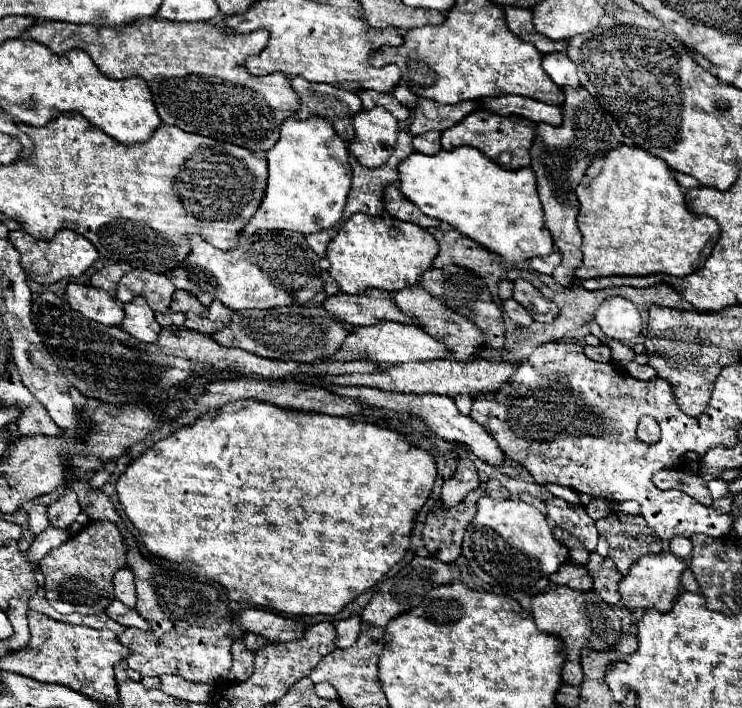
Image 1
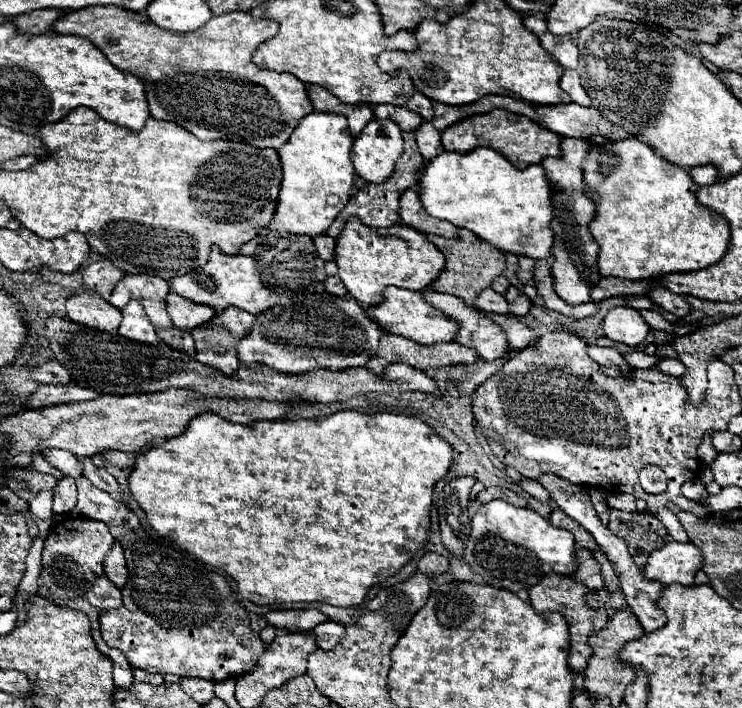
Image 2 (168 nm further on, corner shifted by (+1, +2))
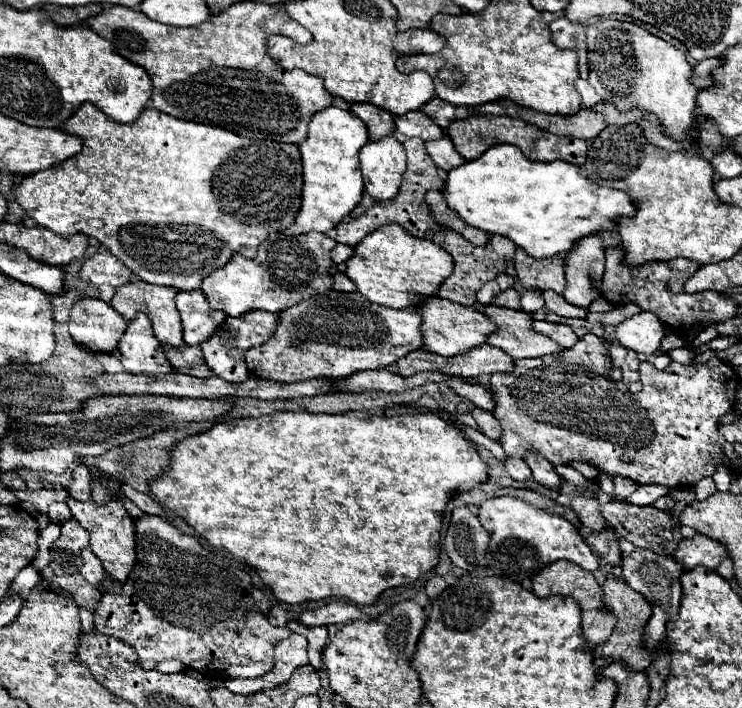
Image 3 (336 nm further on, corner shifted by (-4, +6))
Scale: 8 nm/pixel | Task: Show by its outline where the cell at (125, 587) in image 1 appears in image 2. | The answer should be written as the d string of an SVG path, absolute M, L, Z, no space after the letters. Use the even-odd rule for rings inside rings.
M115 541L113 549L105 555L103 571L119 589L125 585L125 581L127 581L127 567L125 567L125 557L123 557L123 549L121 549L119 541Z

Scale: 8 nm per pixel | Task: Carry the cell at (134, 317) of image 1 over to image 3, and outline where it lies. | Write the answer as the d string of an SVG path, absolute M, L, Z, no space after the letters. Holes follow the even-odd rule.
M138 313L132 321L128 321L118 349L122 353L122 365L128 373L160 375L172 371L164 347L154 337L152 323L144 313Z

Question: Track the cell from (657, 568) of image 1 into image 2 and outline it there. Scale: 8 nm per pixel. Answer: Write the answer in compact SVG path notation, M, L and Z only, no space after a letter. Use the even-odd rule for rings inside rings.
M671 541L657 553L649 555L645 565L645 575L649 579L659 579L665 587L673 583L693 585L695 573L703 567L703 555L693 543Z

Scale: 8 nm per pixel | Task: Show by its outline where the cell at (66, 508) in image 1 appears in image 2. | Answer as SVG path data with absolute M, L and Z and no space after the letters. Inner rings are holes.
M65 477L55 489L55 497L53 497L53 513L61 515L61 513L69 513L75 509L77 503L77 487L73 485L73 477Z

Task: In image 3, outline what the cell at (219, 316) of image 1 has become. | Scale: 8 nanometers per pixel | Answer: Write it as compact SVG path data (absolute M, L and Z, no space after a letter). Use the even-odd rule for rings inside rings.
M248 311L240 317L226 317L226 321L222 323L220 329L214 331L212 337L208 337L200 347L206 359L206 365L210 367L212 372L218 377L233 383L244 381L250 373L244 361L244 353L250 347L262 345L264 341L268 341L274 333L274 325L276 325L278 315L276 313L266 313L266 311Z

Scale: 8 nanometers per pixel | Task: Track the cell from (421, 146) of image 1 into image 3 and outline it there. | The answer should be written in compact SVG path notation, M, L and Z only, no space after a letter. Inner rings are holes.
M448 135L434 139L434 141L426 141L426 151L432 157L432 161L444 171L448 171L452 165L464 163L464 159L458 155L458 151L454 149L454 143L450 141Z

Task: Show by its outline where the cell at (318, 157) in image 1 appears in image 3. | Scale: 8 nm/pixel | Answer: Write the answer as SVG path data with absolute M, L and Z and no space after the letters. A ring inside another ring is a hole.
M326 107L318 111L310 125L306 139L298 145L302 155L302 203L294 223L286 229L286 235L302 235L310 231L326 233L334 229L350 211L360 203L364 181L358 165L358 153L368 143L368 131L362 119L352 111L340 107Z

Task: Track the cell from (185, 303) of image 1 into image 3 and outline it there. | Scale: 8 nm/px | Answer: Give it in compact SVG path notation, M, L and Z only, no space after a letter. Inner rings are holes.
M200 289L198 291L178 291L176 307L182 317L186 345L200 345L226 319L222 311L210 307L210 303L206 301Z

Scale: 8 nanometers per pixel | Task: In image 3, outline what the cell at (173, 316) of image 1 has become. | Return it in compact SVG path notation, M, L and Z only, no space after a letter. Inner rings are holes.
M164 345L164 351L166 351L166 357L170 359L172 367L176 367L180 373L194 375L194 377L210 377L212 375L204 357L202 357L200 347Z

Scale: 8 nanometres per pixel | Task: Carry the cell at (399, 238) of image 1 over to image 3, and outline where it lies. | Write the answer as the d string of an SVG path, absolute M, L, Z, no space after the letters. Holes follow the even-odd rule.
M384 225L382 229L366 235L358 247L354 247L354 255L346 265L346 275L368 301L392 309L408 309L420 299L436 295L438 285L452 269L450 255L440 245L406 233L402 225Z

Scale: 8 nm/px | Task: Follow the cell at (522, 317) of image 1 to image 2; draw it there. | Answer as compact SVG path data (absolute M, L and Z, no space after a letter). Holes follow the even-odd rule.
M485 289L485 291L479 293L479 297L477 297L477 307L479 307L481 311L487 311L487 313L503 313L503 315L509 313L505 297L499 295L499 293L495 293L493 289Z

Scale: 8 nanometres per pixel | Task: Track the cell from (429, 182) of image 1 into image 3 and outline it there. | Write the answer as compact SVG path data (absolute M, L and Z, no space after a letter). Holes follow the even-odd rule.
M508 143L494 145L486 153L482 153L478 159L464 161L462 165L450 169L442 195L446 203L450 205L450 209L456 211L462 221L486 233L498 233L502 237L508 237L526 253L538 259L568 253L580 237L612 231L618 217L634 215L634 205L626 193L592 183L590 179L582 177L578 167L572 163L530 161L522 155L522 151L516 145L508 145Z

